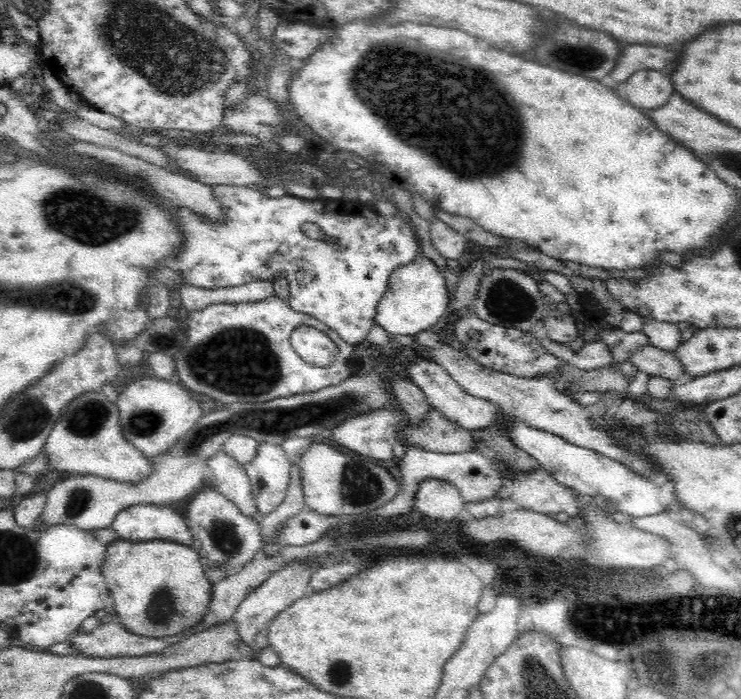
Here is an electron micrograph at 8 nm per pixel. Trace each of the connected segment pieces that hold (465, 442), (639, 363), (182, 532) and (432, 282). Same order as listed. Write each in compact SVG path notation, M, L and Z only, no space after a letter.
M435 408L424 416L420 424L407 424L400 428L396 440L405 446L444 454L470 452L474 448L473 433L448 420Z
M650 344L638 348L629 360L638 371L644 371L650 377L662 377L674 381L687 374L676 351L662 350Z
M135 504L118 513L111 527L128 541L164 539L192 546L192 533L186 519L171 507Z
M418 256L413 264L394 270L388 280L388 288L377 307L375 324L393 336L414 336L422 330L437 327L448 315L451 298L440 268L428 258Z

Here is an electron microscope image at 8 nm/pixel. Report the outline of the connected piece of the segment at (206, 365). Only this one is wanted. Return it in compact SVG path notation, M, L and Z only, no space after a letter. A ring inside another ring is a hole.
M270 296L259 302L212 304L202 311L189 313L187 320L186 340L173 359L176 367L173 379L186 390L205 394L224 406L235 402L260 404L283 396L311 393L338 384L352 374L350 360L355 357L354 345L344 342L337 332L313 316L295 312L286 299ZM304 324L325 332L337 346L337 359L328 367L308 364L292 346L292 332Z

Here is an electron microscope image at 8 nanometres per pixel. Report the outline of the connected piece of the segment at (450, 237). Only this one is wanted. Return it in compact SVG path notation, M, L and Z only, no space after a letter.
M440 219L430 220L431 239L436 250L445 259L459 259L466 248L467 239L456 229Z

